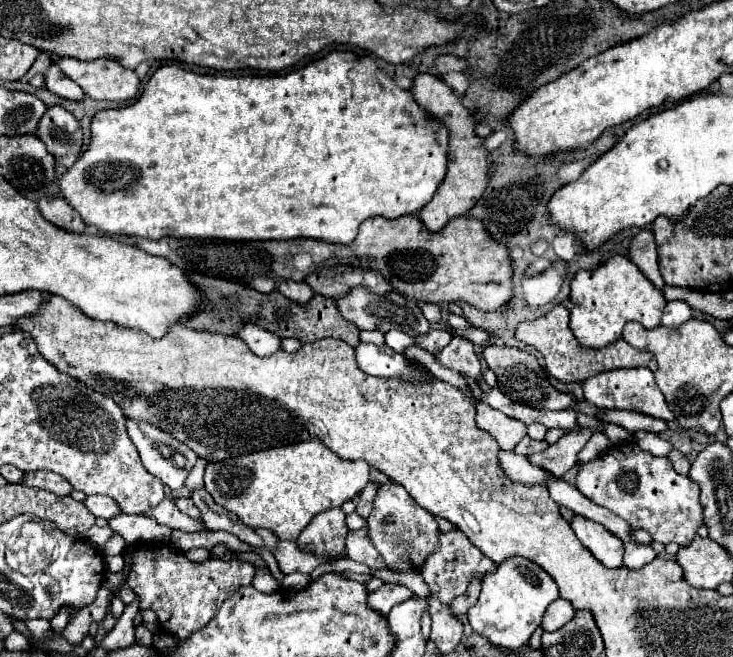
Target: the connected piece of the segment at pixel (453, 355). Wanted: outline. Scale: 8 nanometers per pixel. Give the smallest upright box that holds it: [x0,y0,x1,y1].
[432,336,482,384]

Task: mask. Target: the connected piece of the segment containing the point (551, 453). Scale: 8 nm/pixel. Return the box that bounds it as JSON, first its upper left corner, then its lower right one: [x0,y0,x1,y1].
[530,428,594,478]

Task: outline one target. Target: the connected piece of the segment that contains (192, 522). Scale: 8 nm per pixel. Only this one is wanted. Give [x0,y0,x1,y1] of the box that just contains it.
[150,496,204,532]

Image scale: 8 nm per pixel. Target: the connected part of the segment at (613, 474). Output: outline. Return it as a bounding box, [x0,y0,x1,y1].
[576,442,704,546]

